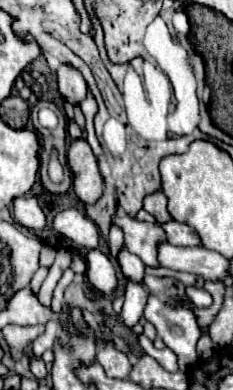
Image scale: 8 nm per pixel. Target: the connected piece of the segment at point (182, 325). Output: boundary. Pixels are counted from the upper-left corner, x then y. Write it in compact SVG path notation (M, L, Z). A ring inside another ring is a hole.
M148 296L144 318L154 324L164 344L178 356L178 366L188 372L196 364L196 344L200 340L200 328L192 310L186 306L170 306L158 296Z

